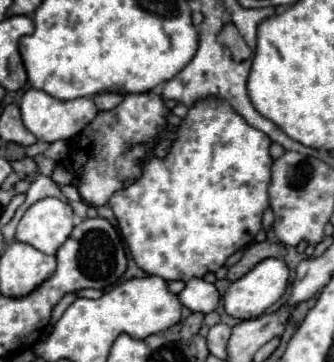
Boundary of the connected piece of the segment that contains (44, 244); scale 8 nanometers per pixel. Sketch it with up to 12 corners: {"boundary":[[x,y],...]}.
{"boundary":[[48,196],[22,216],[16,240],[56,254],[74,228],[72,206]]}

